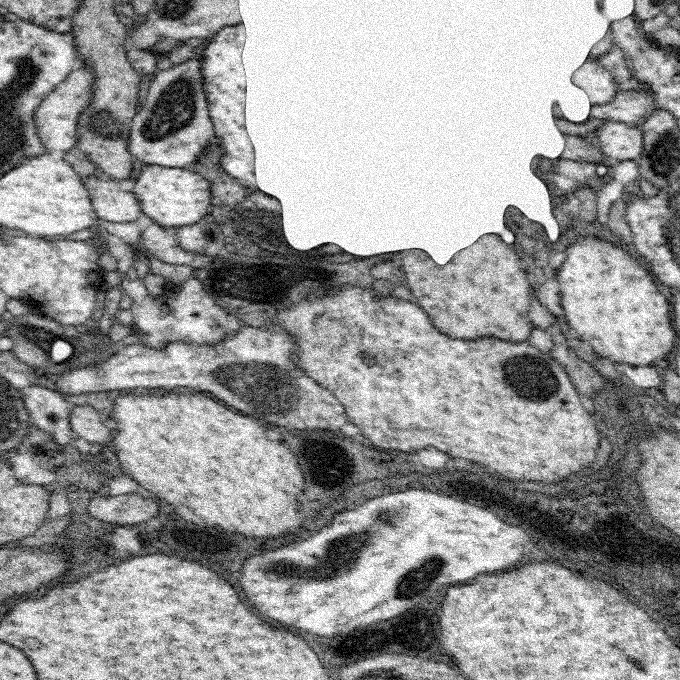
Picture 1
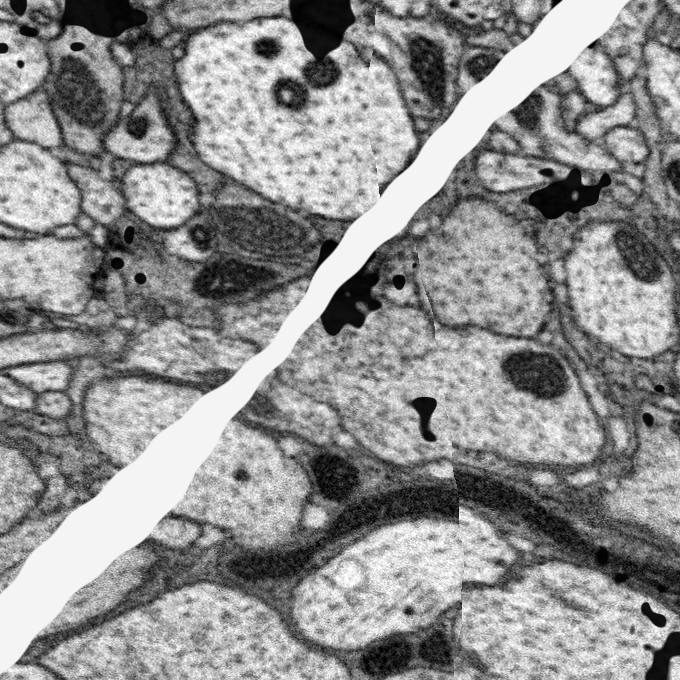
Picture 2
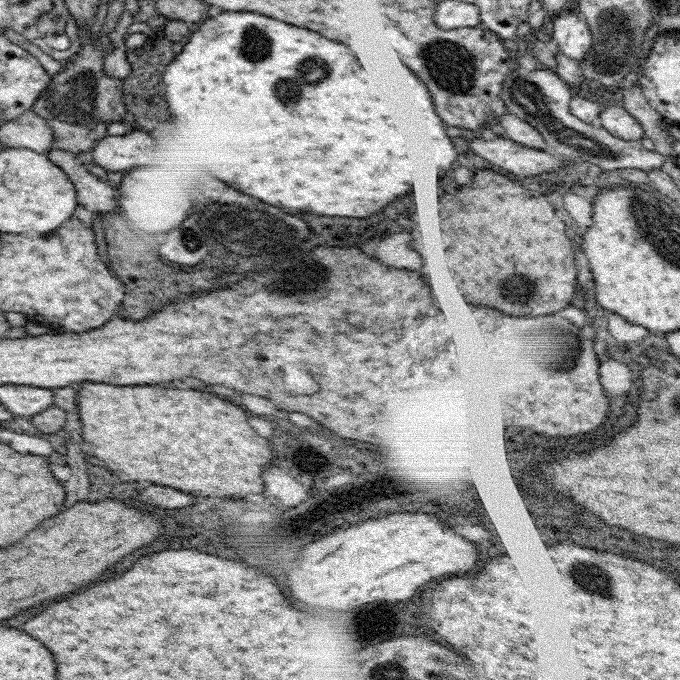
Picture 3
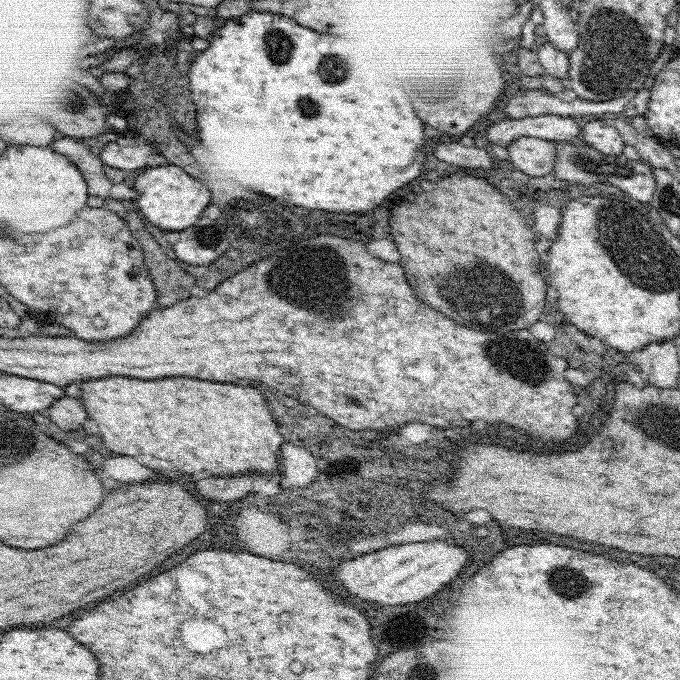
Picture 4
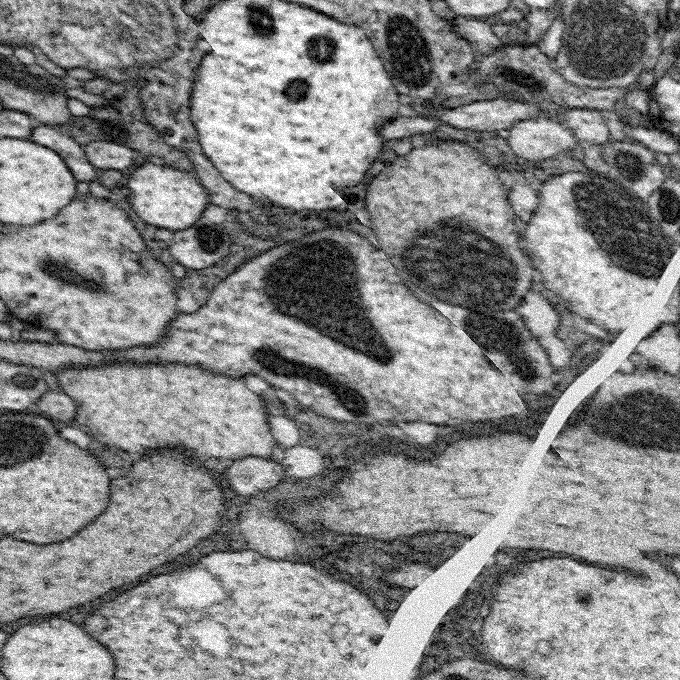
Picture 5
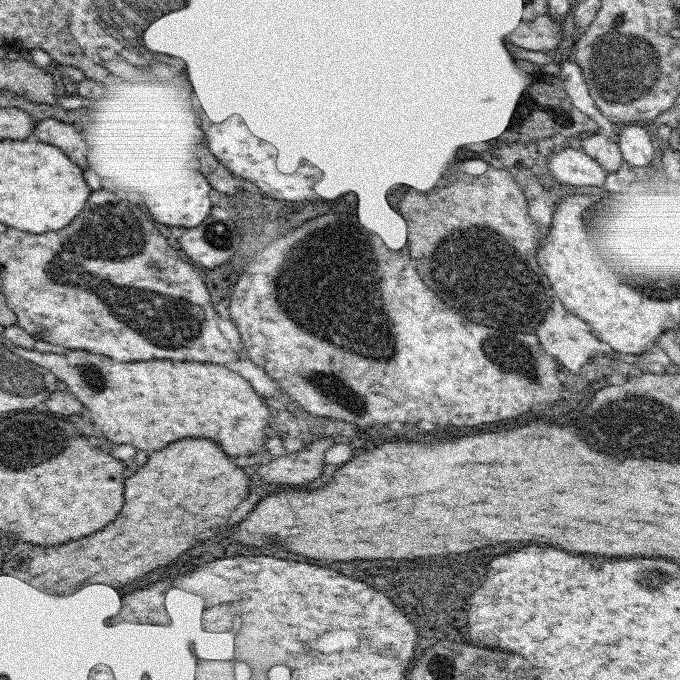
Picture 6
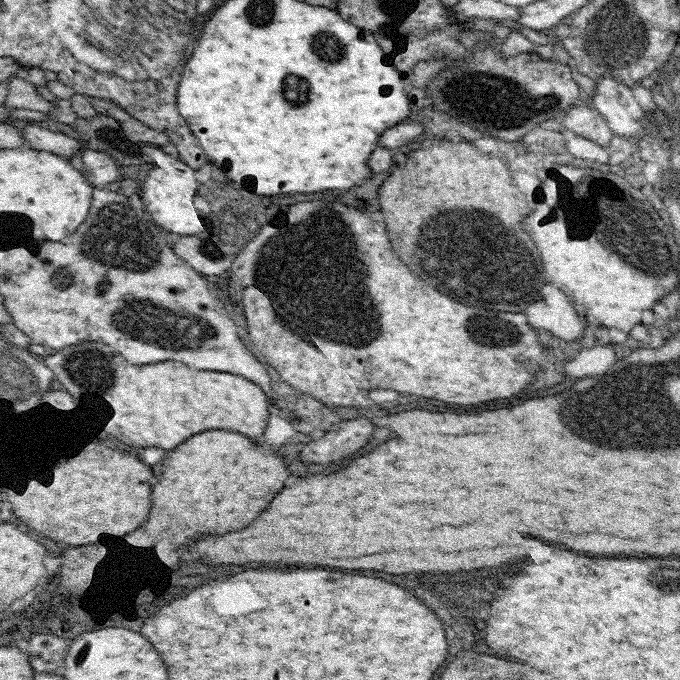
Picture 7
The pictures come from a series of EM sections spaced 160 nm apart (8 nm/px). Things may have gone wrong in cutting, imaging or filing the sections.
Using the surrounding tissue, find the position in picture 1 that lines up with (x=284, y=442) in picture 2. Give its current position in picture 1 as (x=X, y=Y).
(x=273, y=424)

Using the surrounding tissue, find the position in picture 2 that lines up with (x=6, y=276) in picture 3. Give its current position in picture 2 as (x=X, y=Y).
(x=8, y=272)

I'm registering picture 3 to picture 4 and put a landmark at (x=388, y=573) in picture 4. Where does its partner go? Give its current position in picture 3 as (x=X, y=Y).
(x=373, y=568)

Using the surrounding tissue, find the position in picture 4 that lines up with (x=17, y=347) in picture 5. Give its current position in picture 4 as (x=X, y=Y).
(x=24, y=349)

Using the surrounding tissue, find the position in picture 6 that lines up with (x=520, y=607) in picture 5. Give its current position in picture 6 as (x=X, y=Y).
(x=501, y=591)

